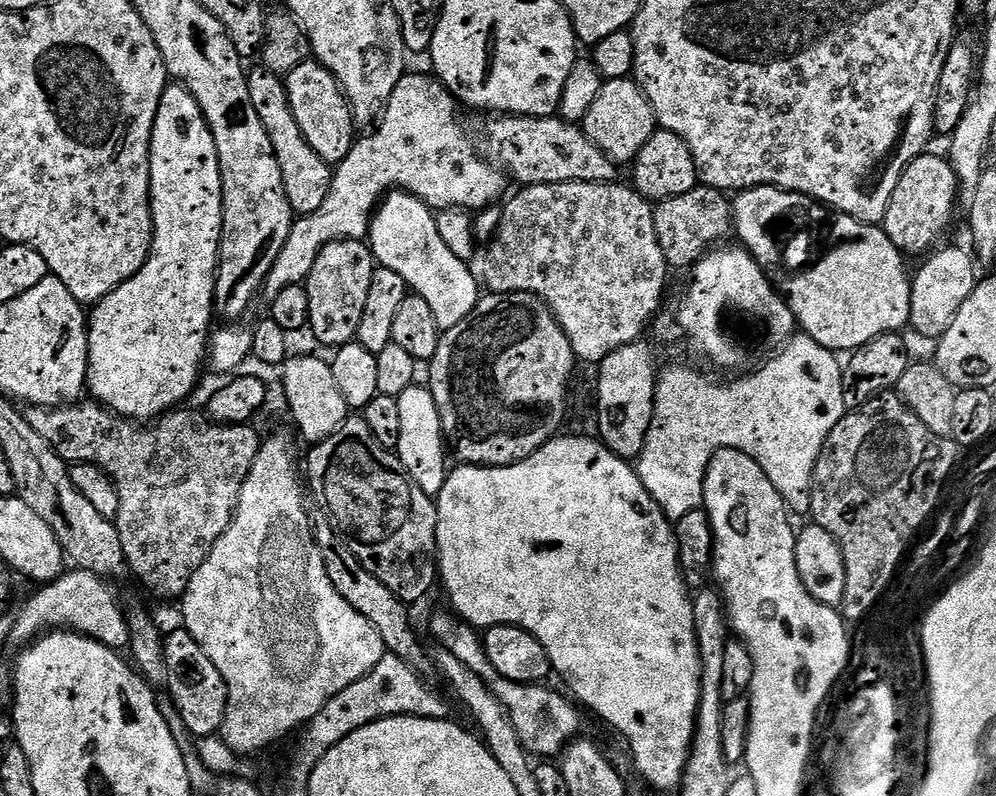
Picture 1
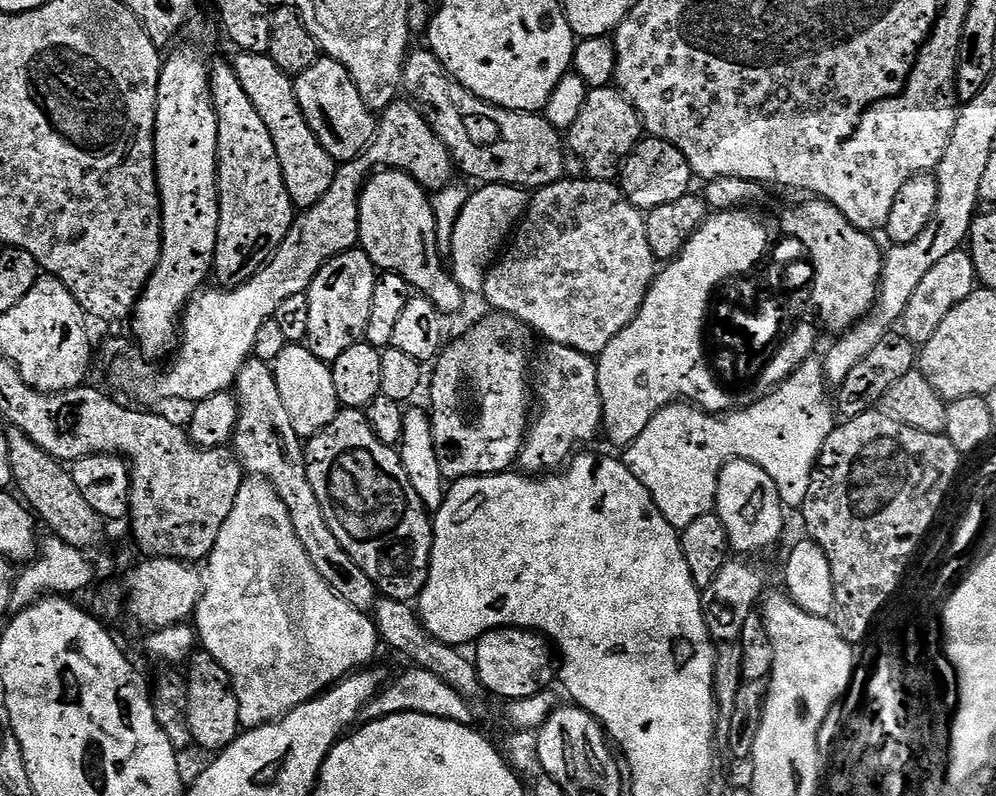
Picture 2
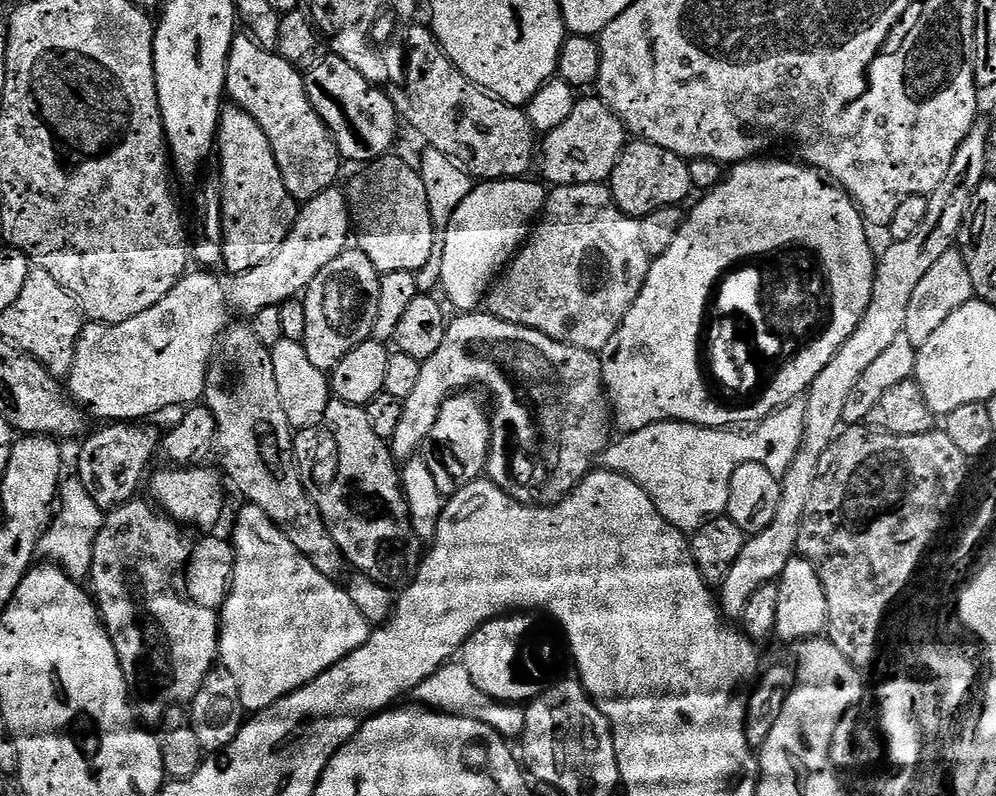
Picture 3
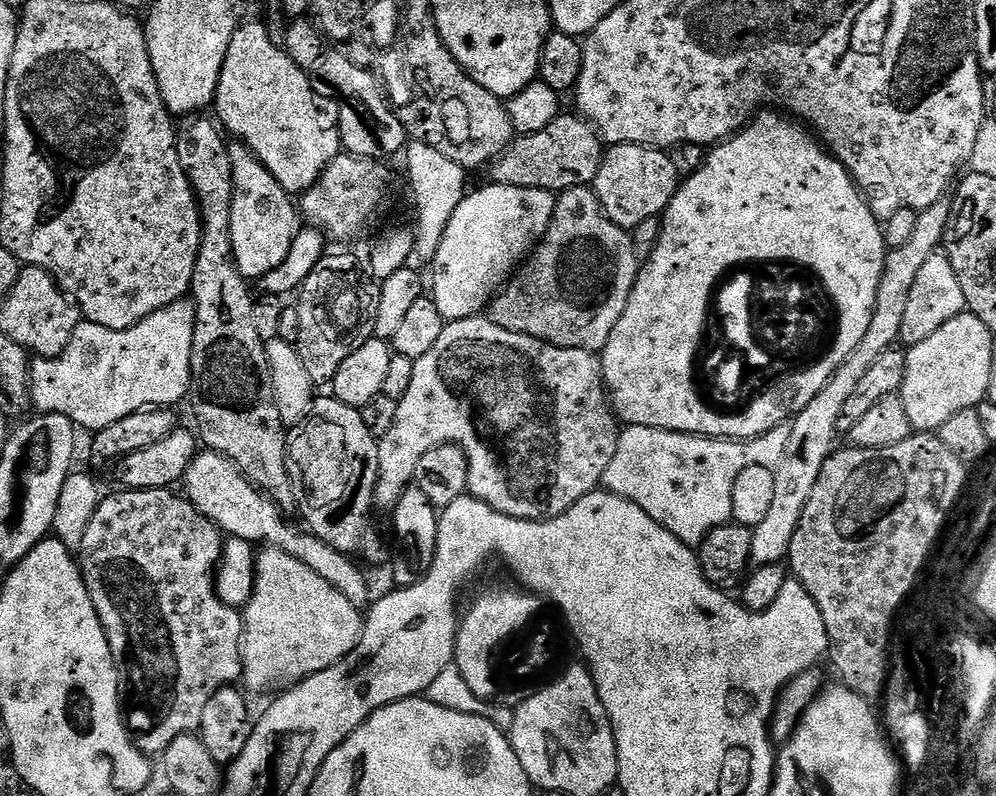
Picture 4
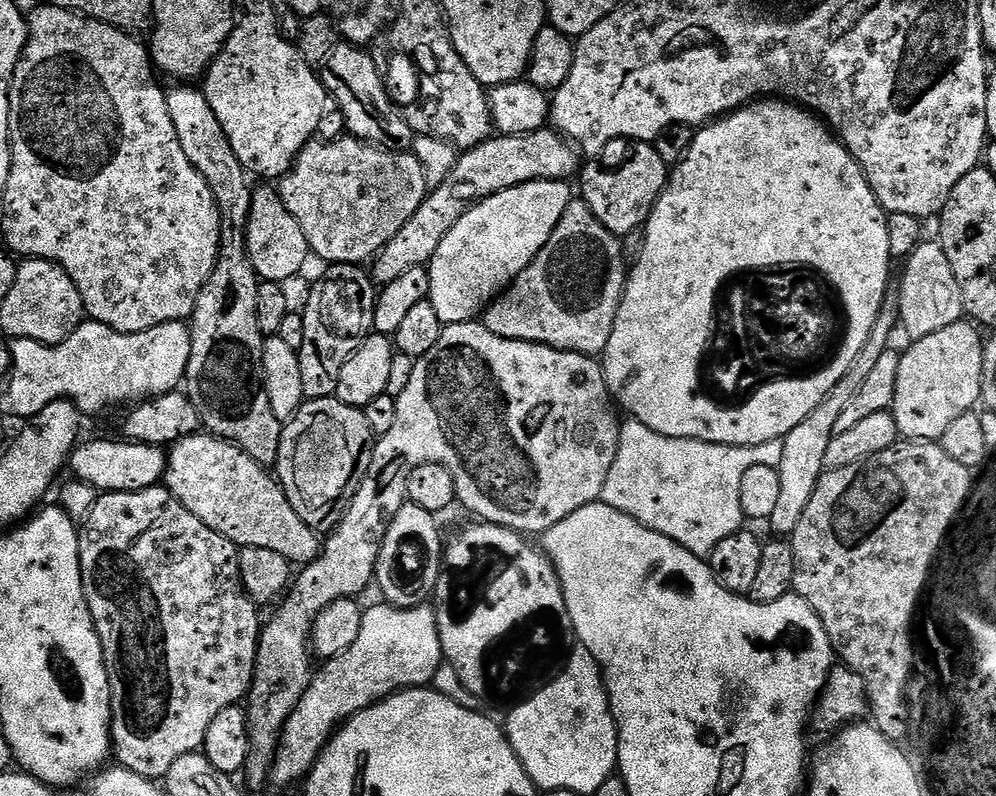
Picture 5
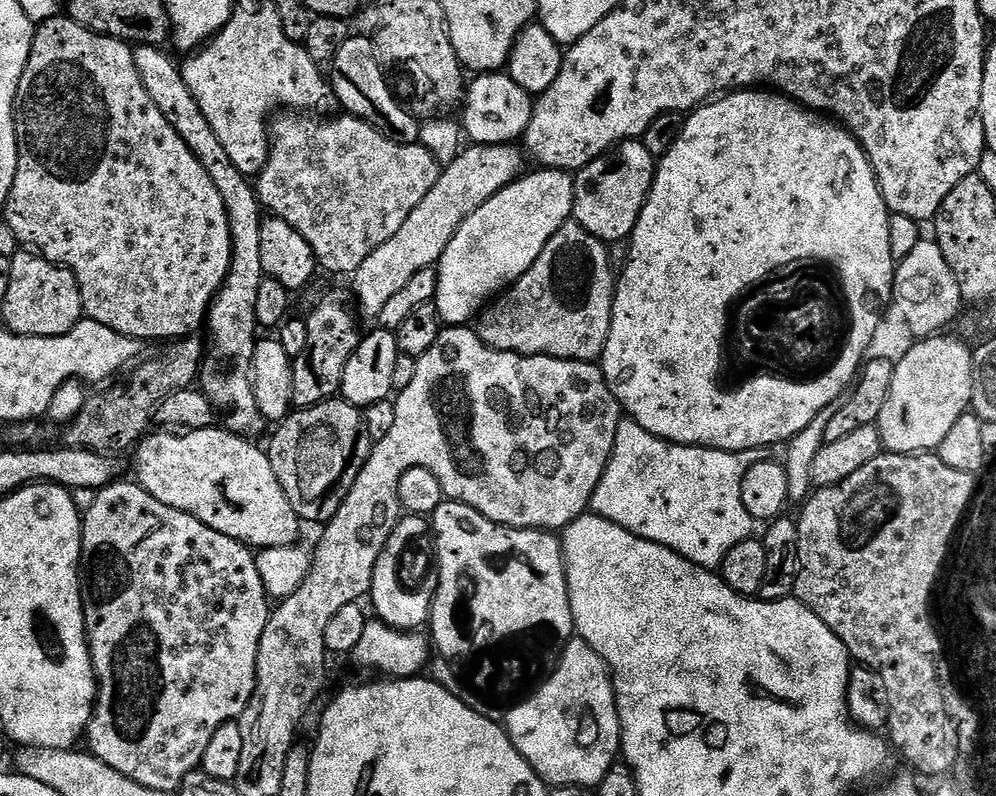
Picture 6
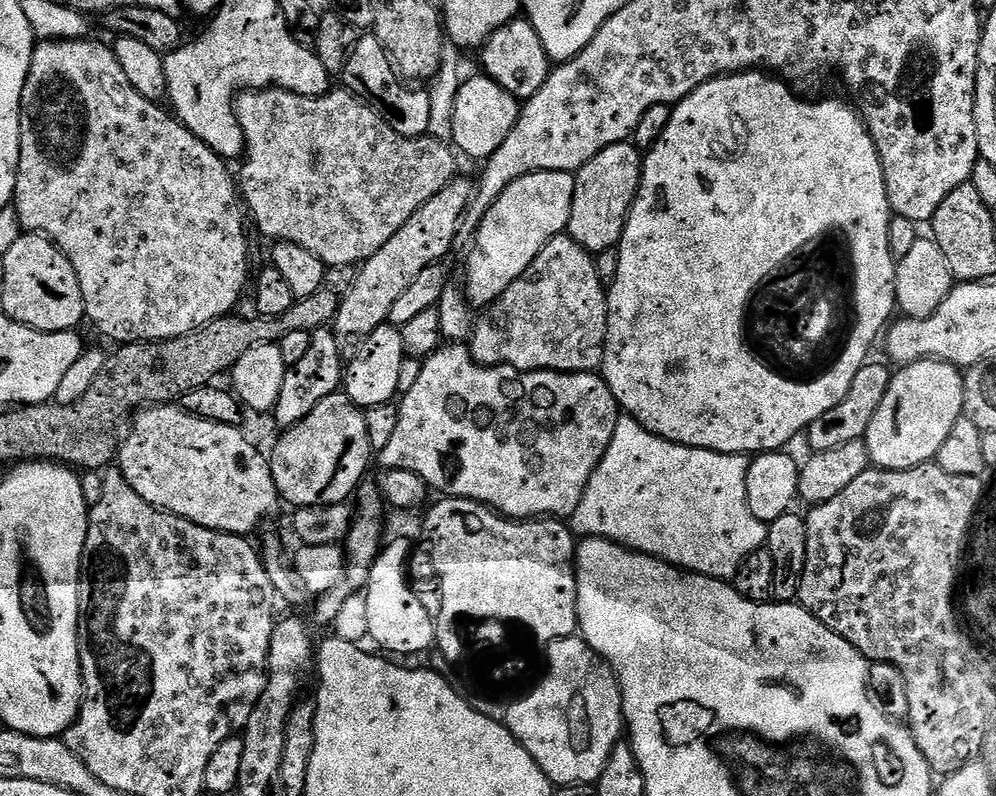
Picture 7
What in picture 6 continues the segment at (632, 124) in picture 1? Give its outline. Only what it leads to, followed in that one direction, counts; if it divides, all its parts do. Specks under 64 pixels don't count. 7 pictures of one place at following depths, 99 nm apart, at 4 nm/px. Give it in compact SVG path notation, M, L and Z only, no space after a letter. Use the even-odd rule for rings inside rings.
M515 143L472 144L461 150L454 162L443 165L438 182L434 182L434 190L418 202L410 218L406 218L406 223L398 229L398 234L382 242L382 246L378 246L378 250L374 250L374 254L370 254L370 258L366 258L366 262L362 262L351 277L356 300L360 303L358 312L361 317L380 317L382 306L386 306L391 296L407 286L414 274L435 268L440 263L446 246L450 246L450 238L454 238L462 222L466 222L474 210L490 202L494 194L525 175L526 156L516 147Z

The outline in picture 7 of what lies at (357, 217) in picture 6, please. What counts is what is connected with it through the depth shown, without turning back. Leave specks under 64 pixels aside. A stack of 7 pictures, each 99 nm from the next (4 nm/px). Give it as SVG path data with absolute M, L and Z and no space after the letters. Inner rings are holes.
M343 86L329 90L325 96L303 96L281 88L257 88L242 92L236 98L236 117L244 135L244 155L239 165L240 172L238 168L238 187L255 231L257 228L268 242L283 242L302 246L302 250L310 250L310 254L314 254L314 258L321 260L328 268L359 266L378 254L378 250L382 250L382 246L386 246L386 242L390 242L390 238L394 238L394 234L398 234L398 230L402 230L402 226L406 226L406 222L410 222L410 218L414 218L414 214L422 210L422 206L426 206L426 202L430 202L434 194L438 194L438 190L442 190L458 176L457 153L445 141L436 140L427 134L414 140L398 134L365 100Z

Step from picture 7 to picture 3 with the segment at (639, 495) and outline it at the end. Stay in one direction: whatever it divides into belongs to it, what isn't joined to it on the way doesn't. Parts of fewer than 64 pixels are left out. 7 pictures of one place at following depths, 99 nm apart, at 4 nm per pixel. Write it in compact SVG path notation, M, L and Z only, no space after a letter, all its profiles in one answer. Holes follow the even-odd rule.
M793 402L777 408L747 430L721 430L703 428L697 424L683 424L667 420L654 426L646 426L613 439L602 457L607 471L630 478L658 506L658 514L670 522L679 532L697 532L707 520L723 516L730 502L730 478L739 464L758 462L778 478L790 470L794 454L802 446L806 410L803 403Z

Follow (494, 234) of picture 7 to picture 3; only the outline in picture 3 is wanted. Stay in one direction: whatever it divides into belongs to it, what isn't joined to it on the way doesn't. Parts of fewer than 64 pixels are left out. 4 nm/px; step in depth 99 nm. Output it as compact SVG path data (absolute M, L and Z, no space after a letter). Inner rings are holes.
M532 178L480 182L473 187L466 202L454 210L450 226L442 233L438 264L440 260L443 299L449 305L452 303L457 313L477 311L505 267L512 263L513 256L524 247L540 213L544 211L546 188L543 183L540 184L535 184Z

